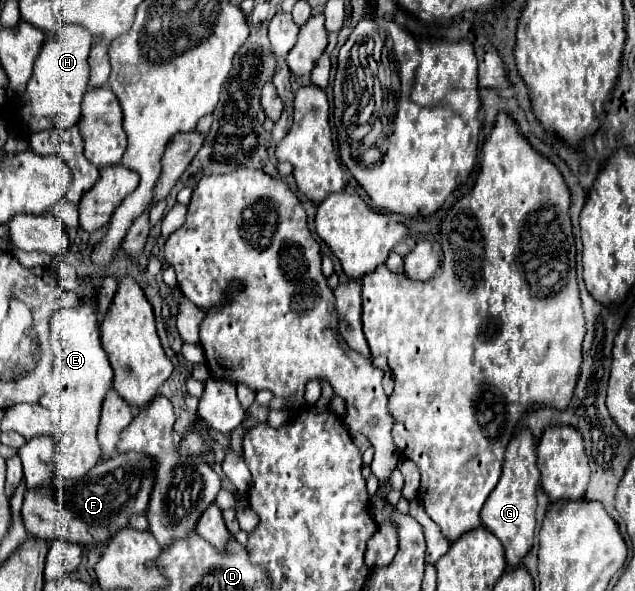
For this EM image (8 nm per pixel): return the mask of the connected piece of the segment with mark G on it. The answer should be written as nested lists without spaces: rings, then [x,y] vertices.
[[[521,430],[517,436],[513,436],[513,440],[507,446],[503,474],[481,510],[483,524],[501,540],[505,548],[505,560],[509,568],[517,568],[533,546],[535,524],[537,524],[535,520],[537,488],[539,488],[539,468],[535,458],[535,440],[529,430]]]

